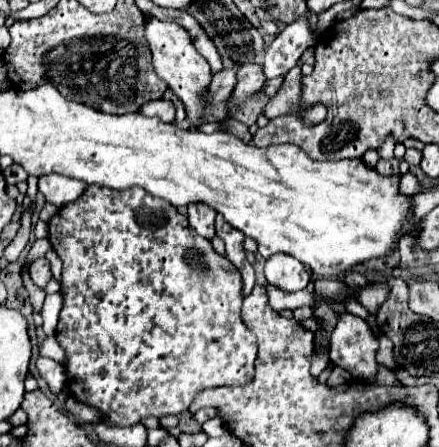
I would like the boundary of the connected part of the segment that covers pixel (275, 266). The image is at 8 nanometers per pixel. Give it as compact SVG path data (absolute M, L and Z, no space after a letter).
M279 252L279 254L273 254L271 258L267 258L265 278L269 284L279 286L281 290L287 290L287 292L303 290L309 282L309 274L307 274L305 266L297 258L293 258L291 254L285 254L285 252Z

